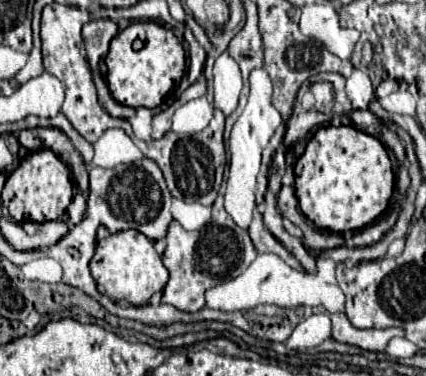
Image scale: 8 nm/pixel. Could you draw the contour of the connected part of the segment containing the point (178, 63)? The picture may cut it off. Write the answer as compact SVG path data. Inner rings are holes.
M132 23L122 29L110 43L110 51L106 55L106 85L112 97L128 107L148 107L156 109L162 105L164 97L172 87L176 87L186 69L186 53L178 37L160 23ZM134 39L142 39L144 47L140 51L132 49Z

